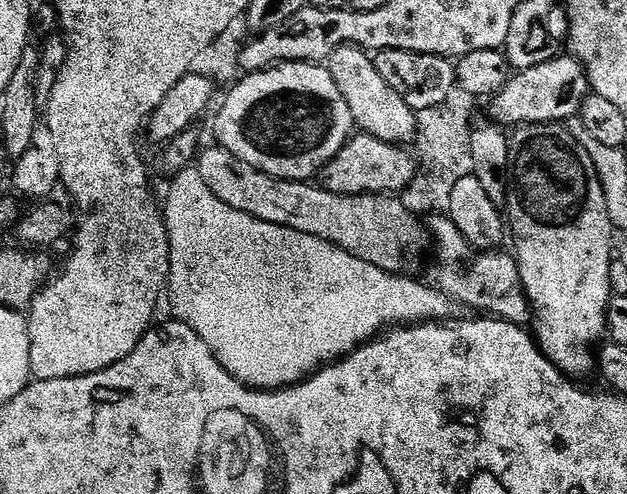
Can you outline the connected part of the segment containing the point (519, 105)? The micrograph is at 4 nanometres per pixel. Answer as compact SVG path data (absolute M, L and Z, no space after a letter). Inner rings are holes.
M562 54L555 60L546 58L541 64L515 71L515 76L511 75L493 97L494 116L499 121L494 120L502 126L569 121L569 116L576 115L578 107L587 103L591 91L585 65L579 59L570 64L573 58L573 55Z

